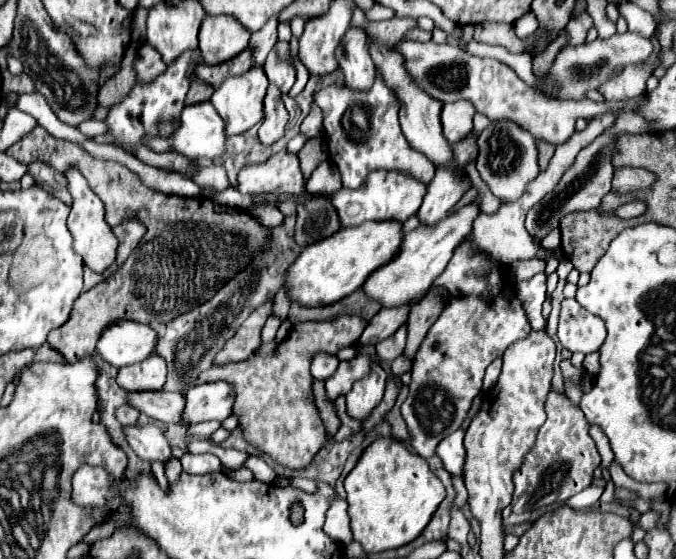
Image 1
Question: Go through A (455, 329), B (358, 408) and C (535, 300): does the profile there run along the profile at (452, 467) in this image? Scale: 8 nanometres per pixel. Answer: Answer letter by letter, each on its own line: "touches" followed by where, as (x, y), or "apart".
A: touches (445, 436)
B: apart
C: apart

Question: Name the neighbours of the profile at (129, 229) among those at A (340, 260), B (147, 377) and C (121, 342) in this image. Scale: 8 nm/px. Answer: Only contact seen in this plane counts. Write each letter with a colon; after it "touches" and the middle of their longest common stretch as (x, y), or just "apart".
A: apart
B: apart
C: apart

